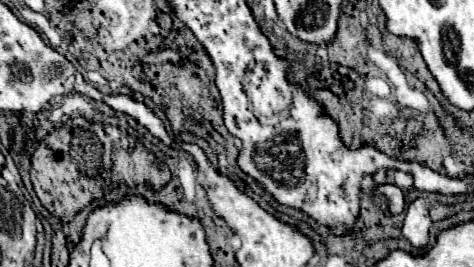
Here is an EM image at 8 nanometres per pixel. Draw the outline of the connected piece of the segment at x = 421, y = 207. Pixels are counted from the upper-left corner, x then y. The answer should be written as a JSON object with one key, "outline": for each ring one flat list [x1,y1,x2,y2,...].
{"outline":[[416,198,408,204,402,234,412,242,412,246,426,246,428,244,428,230,432,226,428,206,424,198]]}

